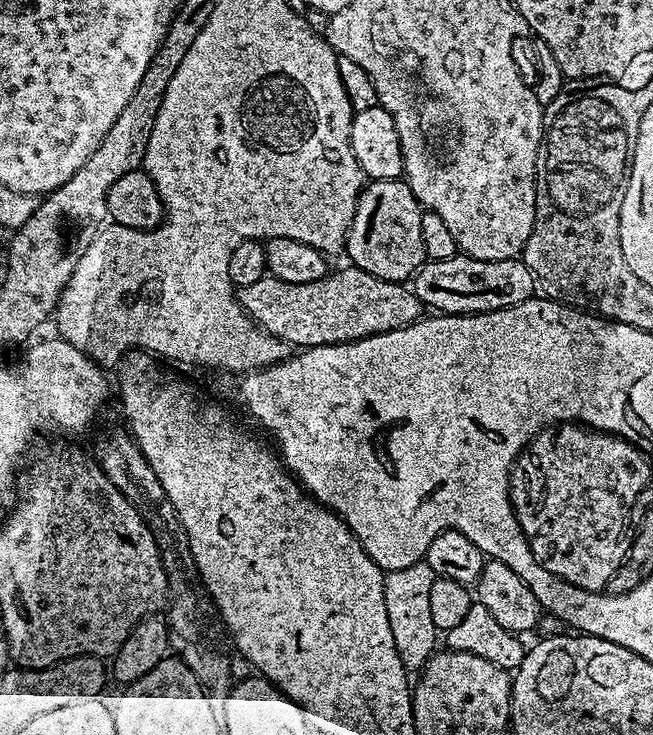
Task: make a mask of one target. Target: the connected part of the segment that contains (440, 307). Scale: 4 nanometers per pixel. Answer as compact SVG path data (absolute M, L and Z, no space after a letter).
M457 254L454 258L442 258L441 260L428 260L421 266L411 281L410 287L420 299L421 305L428 304L433 313L445 316L469 316L470 314L482 314L490 310L502 310L515 304L521 304L523 300L531 300L534 296L534 281L530 270L524 265L523 259L514 260L476 260L473 256Z

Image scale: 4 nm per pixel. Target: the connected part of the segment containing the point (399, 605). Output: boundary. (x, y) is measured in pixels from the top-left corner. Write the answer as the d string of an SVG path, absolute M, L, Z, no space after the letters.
M423 562L394 570L384 577L384 601L386 618L390 618L390 634L394 634L398 658L402 658L404 667L409 670L423 669L438 648L438 633L430 614L430 586L434 586L437 579L434 570Z

